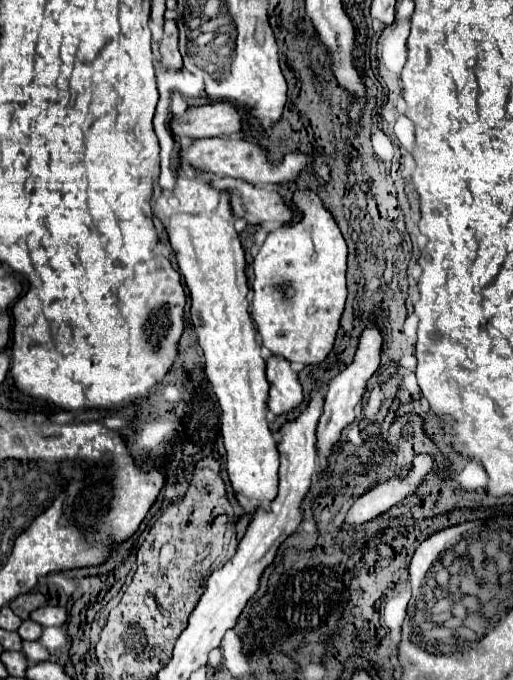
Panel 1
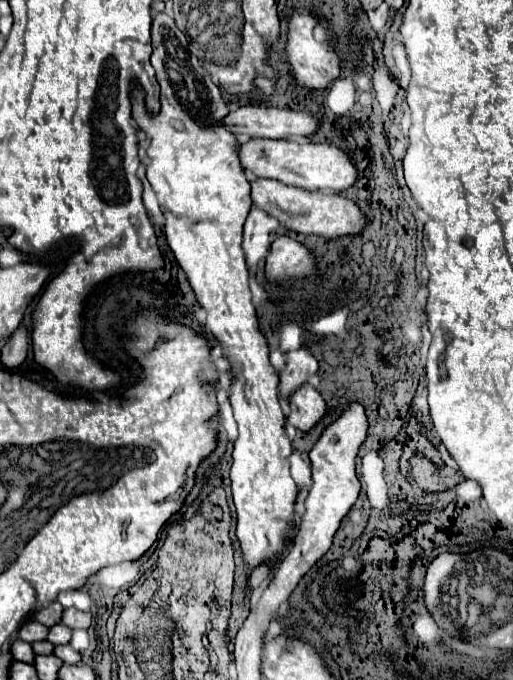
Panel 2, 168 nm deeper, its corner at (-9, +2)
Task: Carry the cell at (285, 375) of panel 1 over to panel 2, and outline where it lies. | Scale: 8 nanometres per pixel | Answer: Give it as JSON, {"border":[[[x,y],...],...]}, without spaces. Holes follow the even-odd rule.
{"border":[[[310,384],[298,388],[298,392],[294,392],[294,396],[288,400],[288,406],[290,406],[288,422],[302,432],[310,432],[328,414],[326,402]]]}

